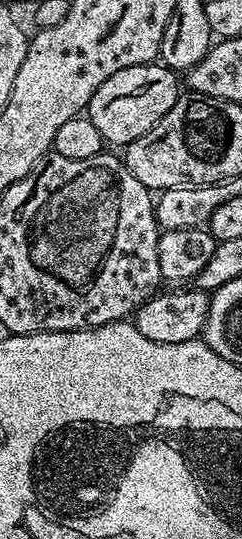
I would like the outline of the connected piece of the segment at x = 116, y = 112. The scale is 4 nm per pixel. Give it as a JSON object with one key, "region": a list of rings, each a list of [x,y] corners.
{"region":[[[162,63],[125,67],[125,71],[117,71],[117,75],[109,75],[101,87],[87,104],[85,113],[90,117],[93,127],[101,131],[104,142],[108,146],[125,147],[133,139],[145,135],[173,107],[173,103],[181,96],[181,81],[176,70],[168,69]]]}

